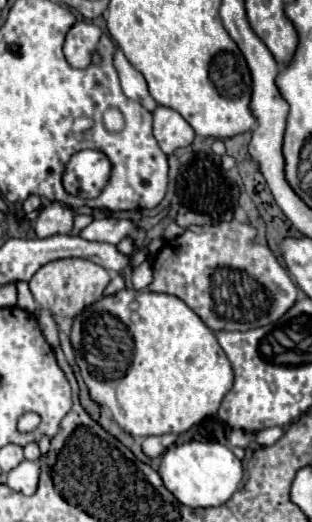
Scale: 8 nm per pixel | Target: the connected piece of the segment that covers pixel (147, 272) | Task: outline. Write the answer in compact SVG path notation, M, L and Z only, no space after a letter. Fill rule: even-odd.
M144 261L138 267L138 289L146 289L152 281L152 265L148 261Z

